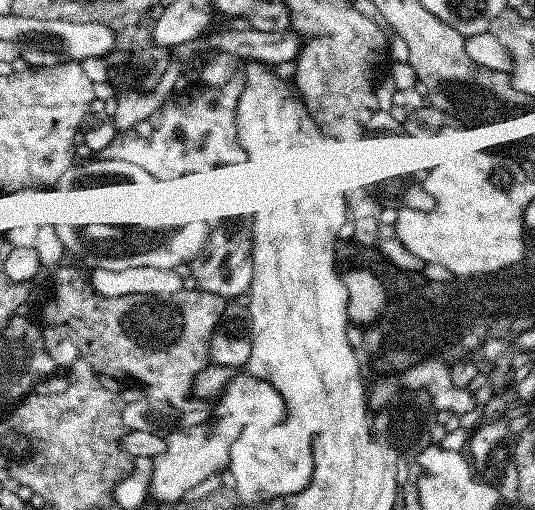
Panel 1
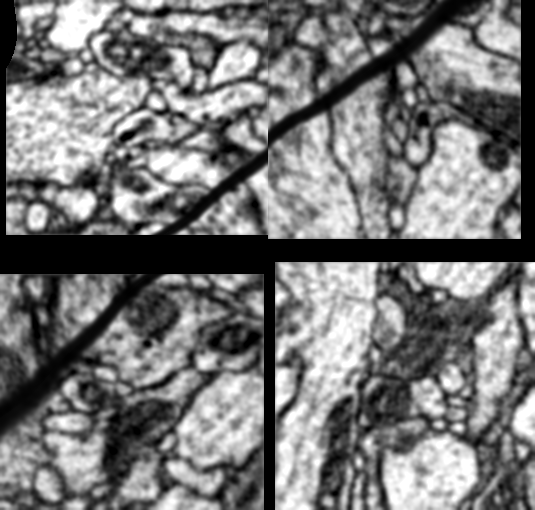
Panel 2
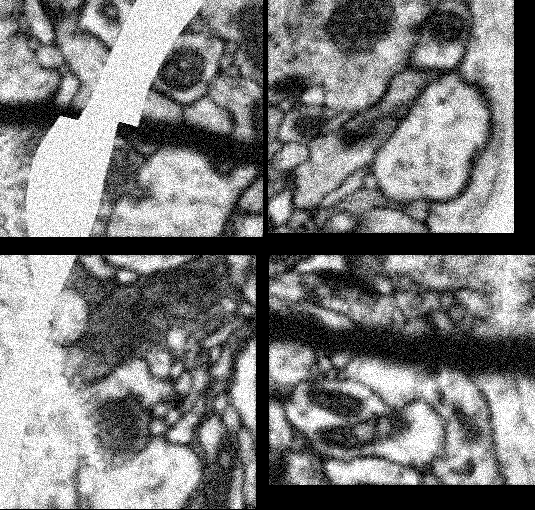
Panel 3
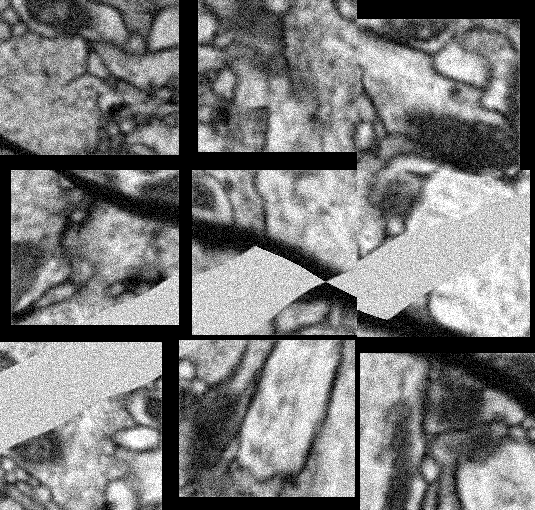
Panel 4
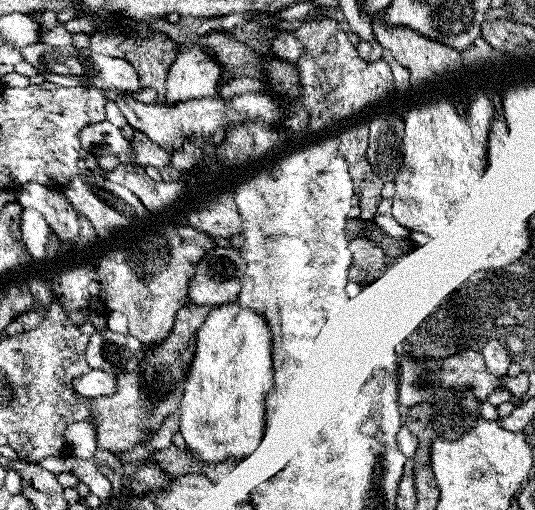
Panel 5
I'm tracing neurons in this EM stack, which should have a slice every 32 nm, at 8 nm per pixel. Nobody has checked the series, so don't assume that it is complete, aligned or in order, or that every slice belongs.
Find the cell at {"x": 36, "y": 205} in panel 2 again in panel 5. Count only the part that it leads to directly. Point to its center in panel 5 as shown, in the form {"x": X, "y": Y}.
{"x": 35, "y": 229}

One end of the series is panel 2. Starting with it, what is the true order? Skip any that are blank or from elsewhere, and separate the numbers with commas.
2, 4, 5, 3, 1

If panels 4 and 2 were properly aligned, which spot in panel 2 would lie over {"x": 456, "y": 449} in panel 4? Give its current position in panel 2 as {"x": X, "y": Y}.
{"x": 383, "y": 442}

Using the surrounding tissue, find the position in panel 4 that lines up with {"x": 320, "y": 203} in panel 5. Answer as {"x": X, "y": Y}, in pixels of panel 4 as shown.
{"x": 334, "y": 237}

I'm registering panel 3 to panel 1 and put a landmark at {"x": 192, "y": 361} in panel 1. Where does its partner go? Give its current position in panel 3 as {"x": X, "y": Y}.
{"x": 397, "y": 61}

